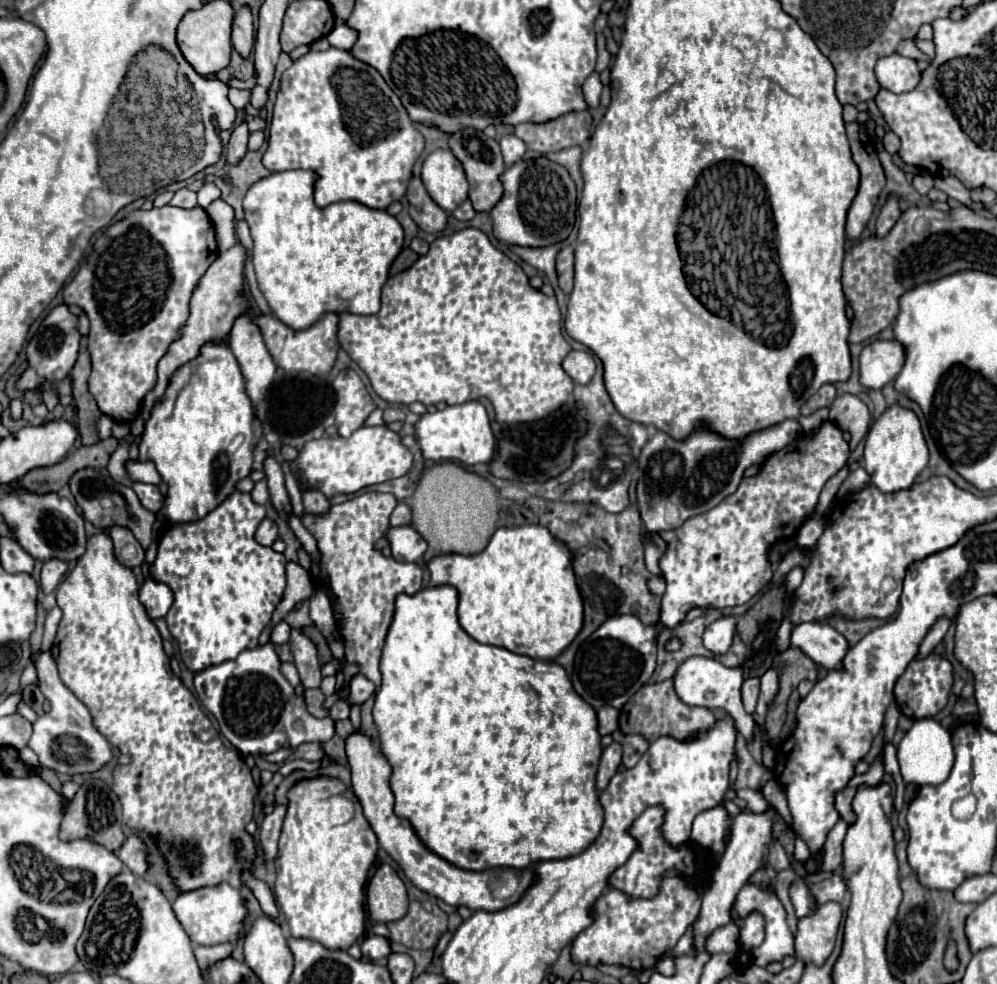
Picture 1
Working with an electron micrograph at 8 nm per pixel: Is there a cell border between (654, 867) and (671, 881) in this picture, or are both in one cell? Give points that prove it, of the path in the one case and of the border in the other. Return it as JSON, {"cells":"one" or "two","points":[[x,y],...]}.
{"cells":"two","points":[[610,888],[620,889],[634,898],[650,899],[659,892],[663,873],[677,870],[692,886],[704,890]]}

